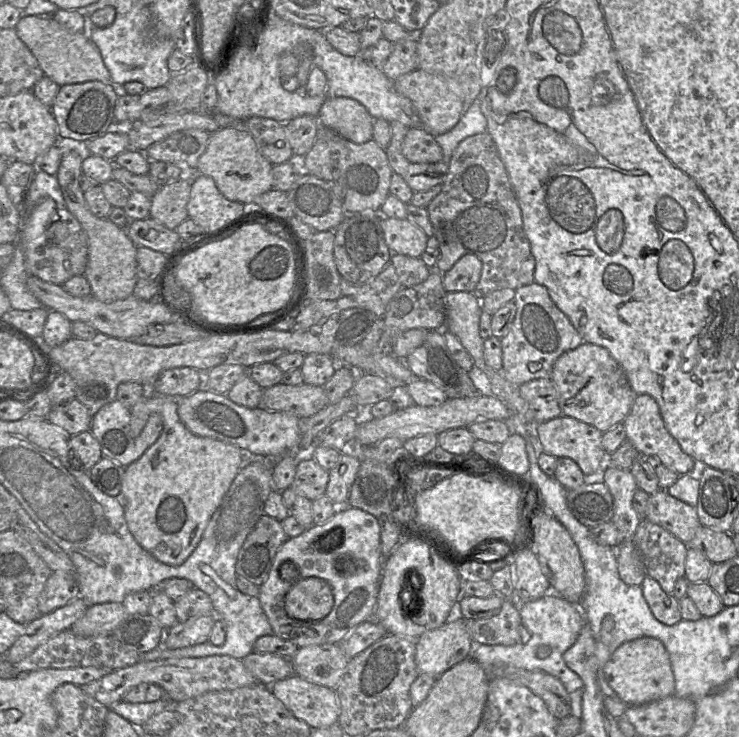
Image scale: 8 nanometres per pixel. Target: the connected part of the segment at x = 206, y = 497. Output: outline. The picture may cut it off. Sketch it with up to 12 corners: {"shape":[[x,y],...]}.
{"shape":[[145,395],[163,429],[125,467],[130,533],[178,566],[245,464],[235,445],[193,434],[178,398]]}

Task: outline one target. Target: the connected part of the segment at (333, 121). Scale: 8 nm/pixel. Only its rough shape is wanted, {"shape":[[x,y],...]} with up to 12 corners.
{"shape":[[327,98],[320,125],[356,144],[374,119],[352,98]]}

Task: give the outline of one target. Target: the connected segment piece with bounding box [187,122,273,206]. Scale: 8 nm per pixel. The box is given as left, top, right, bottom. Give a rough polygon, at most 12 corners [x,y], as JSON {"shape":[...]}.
{"shape":[[242,122],[211,133],[195,170],[248,206],[273,164]]}

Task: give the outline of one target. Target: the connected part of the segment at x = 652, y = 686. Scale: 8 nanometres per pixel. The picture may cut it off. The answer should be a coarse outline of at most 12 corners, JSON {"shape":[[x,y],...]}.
{"shape":[[654,637],[619,646],[605,680],[626,706],[675,694]]}

